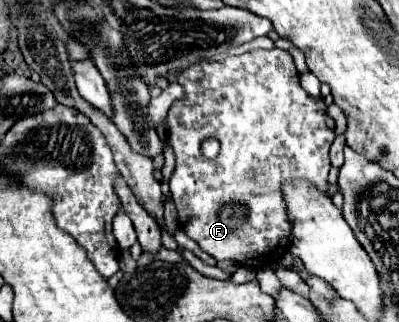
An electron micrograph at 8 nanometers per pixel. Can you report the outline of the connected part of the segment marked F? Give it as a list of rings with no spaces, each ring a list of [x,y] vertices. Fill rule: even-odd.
[[[278,48],[250,50],[250,52],[244,52],[240,56],[228,56],[226,60],[220,60],[220,62],[196,62],[196,64],[192,64],[192,68],[186,68],[178,74],[178,84],[186,90],[186,100],[174,102],[168,110],[168,118],[166,118],[168,138],[166,138],[166,142],[172,146],[174,156],[176,156],[176,168],[174,168],[174,174],[170,178],[170,194],[172,194],[172,200],[174,200],[176,210],[178,210],[180,228],[186,232],[188,238],[192,238],[204,252],[208,252],[216,260],[238,262],[238,264],[254,268],[254,270],[274,266],[288,252],[288,238],[292,232],[292,222],[288,220],[288,208],[284,202],[282,186],[286,182],[292,182],[292,180],[308,180],[312,186],[316,186],[316,190],[320,190],[322,194],[328,194],[328,186],[330,186],[328,184],[328,172],[332,168],[330,158],[328,158],[328,150],[330,150],[330,144],[334,140],[334,132],[328,130],[324,124],[324,110],[326,110],[324,100],[314,100],[302,90],[300,76],[298,76],[298,70],[294,66],[292,56],[286,50],[278,50]],[[210,136],[220,140],[220,154],[214,160],[202,156],[202,152],[200,152],[200,142],[204,138],[210,138]]]

